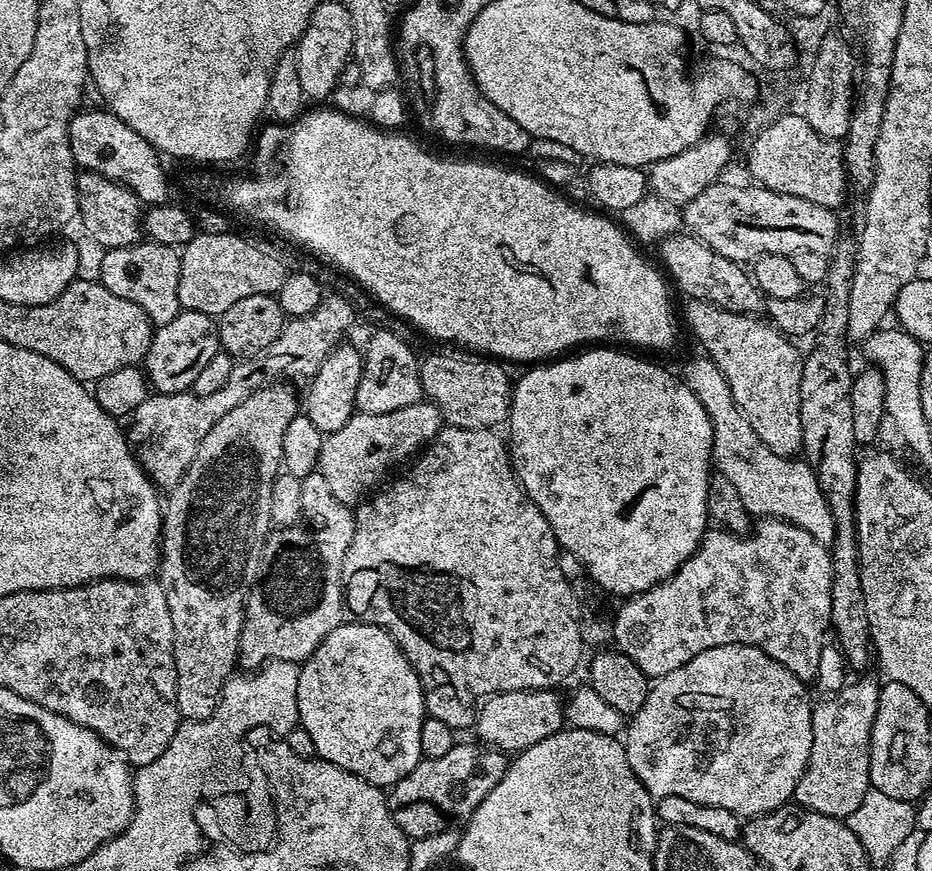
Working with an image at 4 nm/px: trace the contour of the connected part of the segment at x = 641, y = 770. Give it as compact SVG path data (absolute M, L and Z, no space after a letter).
M727 644L702 650L686 666L678 666L670 674L659 677L649 687L646 702L642 702L642 710L638 710L627 721L626 735L622 743L626 750L626 758L630 762L630 770L646 786L653 798L661 796L677 796L690 798L690 802L698 802L702 806L722 806L722 810L730 810L735 816L751 818L766 815L767 812L778 811L795 797L796 787L808 765L810 746L812 745L812 709L814 700L808 697L805 681L799 680L786 666L782 666L774 658L770 658L762 650L745 644Z

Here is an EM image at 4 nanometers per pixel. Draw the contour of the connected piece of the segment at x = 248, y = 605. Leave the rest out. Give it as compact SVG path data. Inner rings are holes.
M317 470L302 479L302 516L289 528L277 527L269 532L262 550L260 578L252 588L244 606L244 625L240 635L239 667L255 670L269 660L303 662L345 619L344 575L342 562L354 538L356 517L349 505L338 502L326 478Z

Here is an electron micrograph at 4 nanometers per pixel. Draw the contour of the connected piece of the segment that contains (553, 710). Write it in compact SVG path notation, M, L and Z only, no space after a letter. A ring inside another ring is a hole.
M539 688L533 692L510 690L487 697L479 705L476 714L474 732L485 740L489 749L505 754L519 754L530 746L550 738L565 727L564 704L559 691L550 688Z

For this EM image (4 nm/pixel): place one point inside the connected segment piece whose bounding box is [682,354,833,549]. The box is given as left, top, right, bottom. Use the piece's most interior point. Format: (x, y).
(771, 486)

